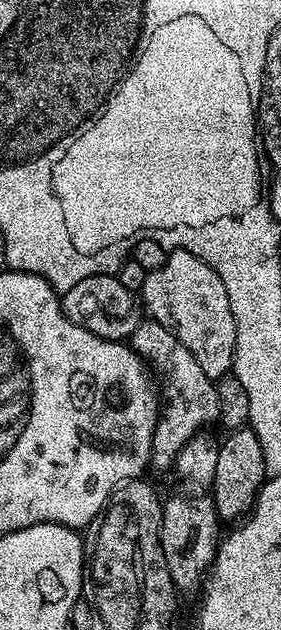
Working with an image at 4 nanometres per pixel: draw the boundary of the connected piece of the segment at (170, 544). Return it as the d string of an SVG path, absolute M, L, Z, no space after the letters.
M182 493L163 503L163 519L159 523L159 544L167 562L171 579L180 592L191 591L202 584L215 559L215 548L221 538L221 520L210 494Z

